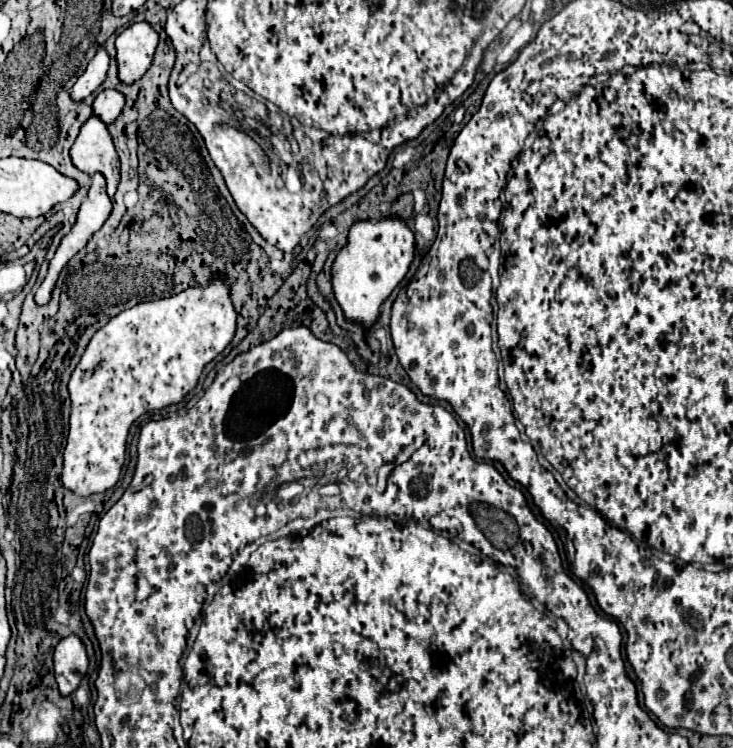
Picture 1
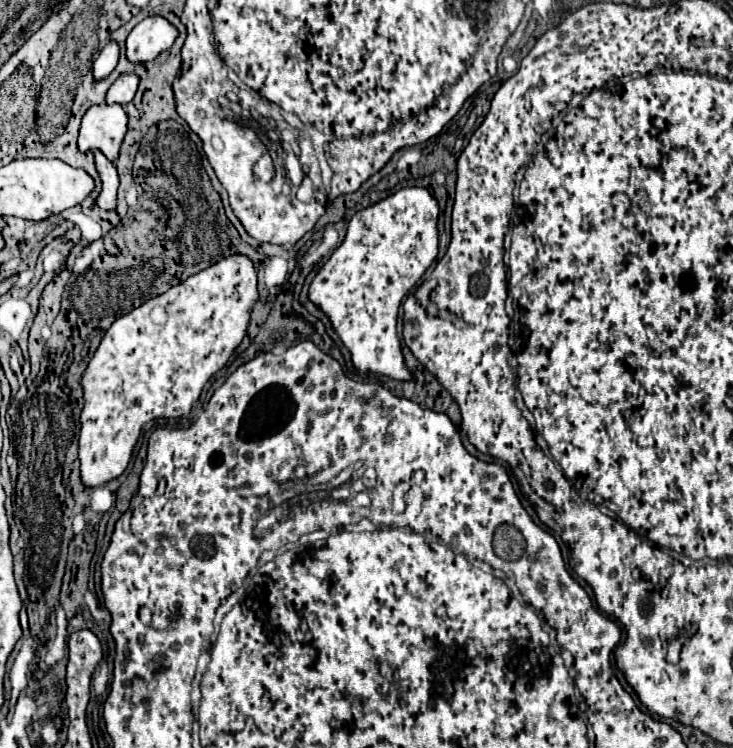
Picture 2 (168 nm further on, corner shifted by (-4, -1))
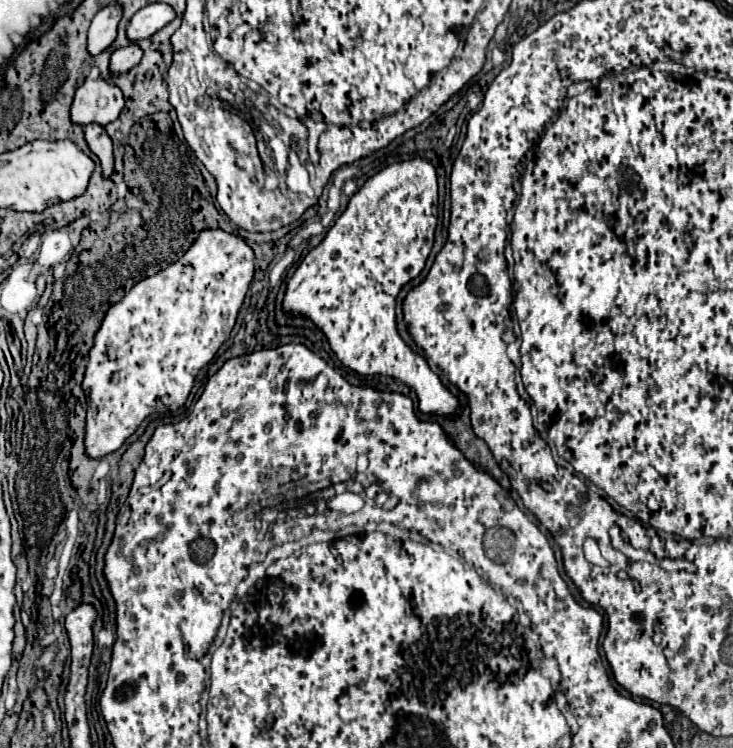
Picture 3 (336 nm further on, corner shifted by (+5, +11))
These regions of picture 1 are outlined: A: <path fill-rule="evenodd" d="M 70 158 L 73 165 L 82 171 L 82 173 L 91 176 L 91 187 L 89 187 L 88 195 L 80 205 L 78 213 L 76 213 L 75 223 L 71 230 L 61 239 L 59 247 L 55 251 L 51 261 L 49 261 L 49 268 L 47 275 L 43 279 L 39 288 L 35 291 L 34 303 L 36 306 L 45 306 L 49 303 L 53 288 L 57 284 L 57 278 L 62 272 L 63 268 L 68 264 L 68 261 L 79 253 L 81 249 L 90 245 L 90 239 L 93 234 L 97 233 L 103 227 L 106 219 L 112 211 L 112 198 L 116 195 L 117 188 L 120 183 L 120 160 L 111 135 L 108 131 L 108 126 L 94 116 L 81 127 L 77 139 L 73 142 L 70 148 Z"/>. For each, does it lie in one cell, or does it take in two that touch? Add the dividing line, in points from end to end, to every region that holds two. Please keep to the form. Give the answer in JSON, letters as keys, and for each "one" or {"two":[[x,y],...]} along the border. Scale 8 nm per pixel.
{"A":{"two":[[91,176],[99,173],[103,177],[106,194],[111,198]]}}

